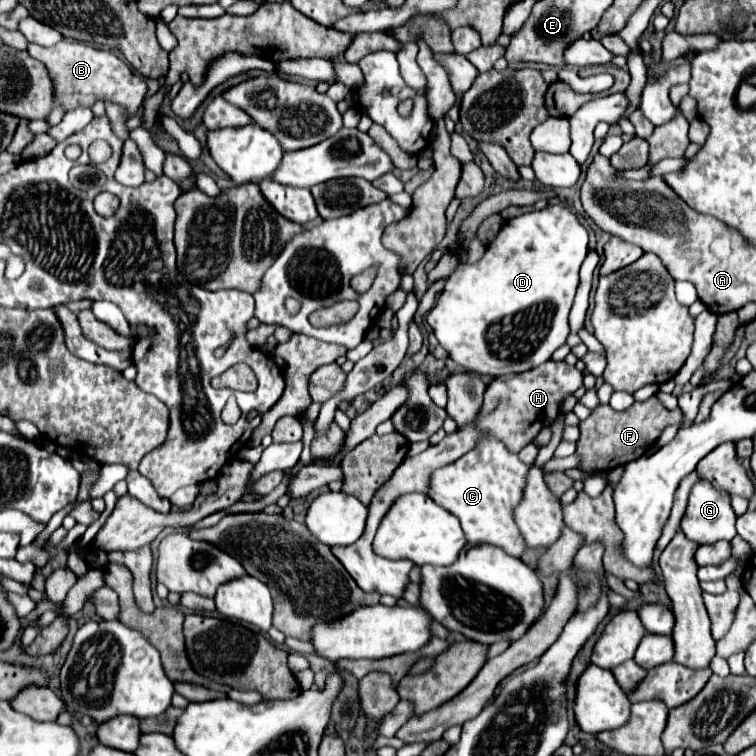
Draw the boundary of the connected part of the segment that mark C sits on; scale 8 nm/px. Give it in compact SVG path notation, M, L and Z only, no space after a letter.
M480 435L472 451L452 465L434 471L428 495L460 519L468 543L490 543L502 547L512 557L522 557L526 545L512 513L524 497L528 469L530 465L522 463L518 453L512 453L502 441Z

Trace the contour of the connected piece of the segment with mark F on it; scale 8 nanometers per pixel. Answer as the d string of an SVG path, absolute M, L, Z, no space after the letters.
M650 397L642 403L632 403L626 411L614 411L610 405L598 405L592 415L580 421L580 439L578 439L578 455L582 457L580 467L592 471L608 471L628 461L634 461L648 453L654 441L660 437L662 429L672 423L682 421L682 411L668 411L658 401L658 397Z

